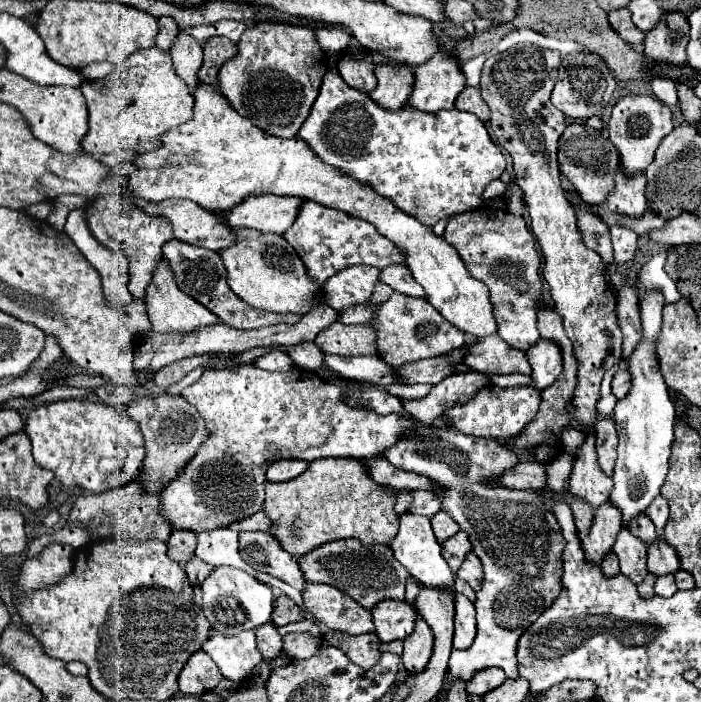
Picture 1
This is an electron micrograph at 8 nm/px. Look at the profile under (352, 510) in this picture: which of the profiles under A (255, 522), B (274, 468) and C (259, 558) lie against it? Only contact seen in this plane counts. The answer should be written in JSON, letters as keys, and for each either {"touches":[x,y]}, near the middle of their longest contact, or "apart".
{"A":{"touches":[268,519]},"B":{"touches":[290,478]},"C":{"touches":[282,547]}}

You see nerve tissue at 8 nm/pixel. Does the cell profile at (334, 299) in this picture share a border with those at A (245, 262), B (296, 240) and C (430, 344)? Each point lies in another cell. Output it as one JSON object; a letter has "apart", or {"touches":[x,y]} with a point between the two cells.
{"A":{"touches":[322,293]},"B":{"touches":[349,267]},"C":{"touches":[353,305]}}

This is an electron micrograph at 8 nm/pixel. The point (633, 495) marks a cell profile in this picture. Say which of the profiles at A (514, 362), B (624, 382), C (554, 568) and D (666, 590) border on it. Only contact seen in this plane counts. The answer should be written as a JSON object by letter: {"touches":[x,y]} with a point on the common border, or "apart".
{"A":"apart","B":{"touches":[631,381]},"C":"apart","D":"apart"}

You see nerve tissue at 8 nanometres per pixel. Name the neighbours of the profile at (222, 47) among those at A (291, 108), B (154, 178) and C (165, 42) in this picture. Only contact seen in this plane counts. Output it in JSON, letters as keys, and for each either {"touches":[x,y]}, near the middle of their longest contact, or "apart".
{"A":{"touches":[224,63]},"B":{"touches":[208,84]},"C":"apart"}

